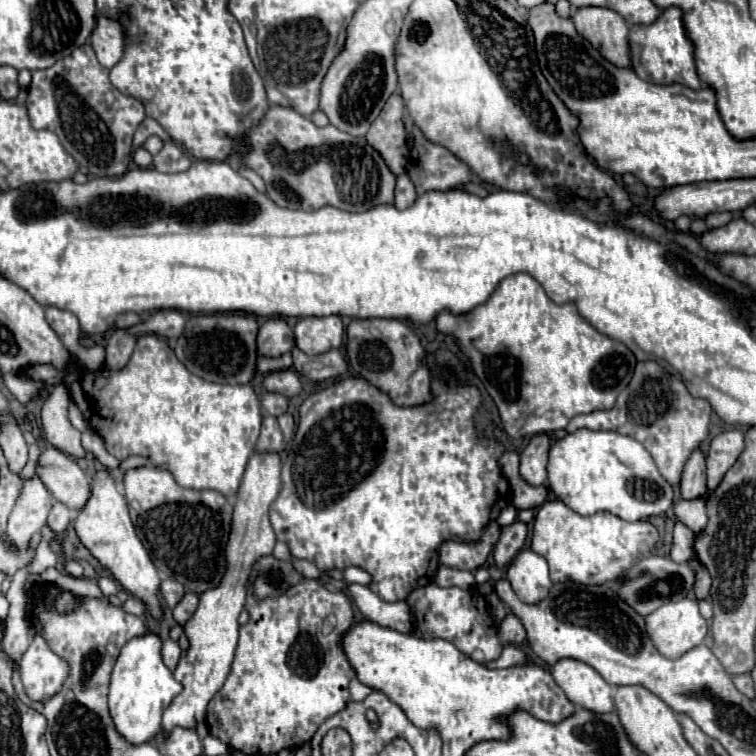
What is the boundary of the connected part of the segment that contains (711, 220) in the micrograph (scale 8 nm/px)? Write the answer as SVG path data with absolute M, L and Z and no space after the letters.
M715 212L715 214L705 216L705 222L707 222L707 228L719 228L719 226L727 224L731 218L733 218L731 212Z

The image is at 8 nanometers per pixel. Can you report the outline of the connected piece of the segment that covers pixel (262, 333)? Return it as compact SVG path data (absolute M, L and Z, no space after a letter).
M269 318L257 334L257 350L261 356L275 358L289 352L295 346L293 330L283 318Z

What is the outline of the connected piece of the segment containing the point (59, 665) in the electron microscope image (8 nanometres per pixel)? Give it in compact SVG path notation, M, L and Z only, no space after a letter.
M29 622L29 632L31 632L29 650L19 660L21 680L29 698L47 700L61 690L69 674L69 666L47 648L41 636L37 636L35 622Z

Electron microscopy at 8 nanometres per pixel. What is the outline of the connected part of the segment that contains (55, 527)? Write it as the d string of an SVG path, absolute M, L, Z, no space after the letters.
M55 502L47 516L47 526L53 530L53 534L61 534L67 528L69 520L71 520L71 510L65 504Z

